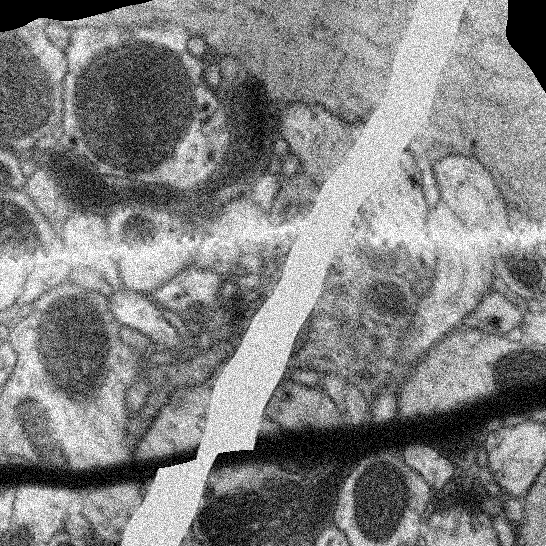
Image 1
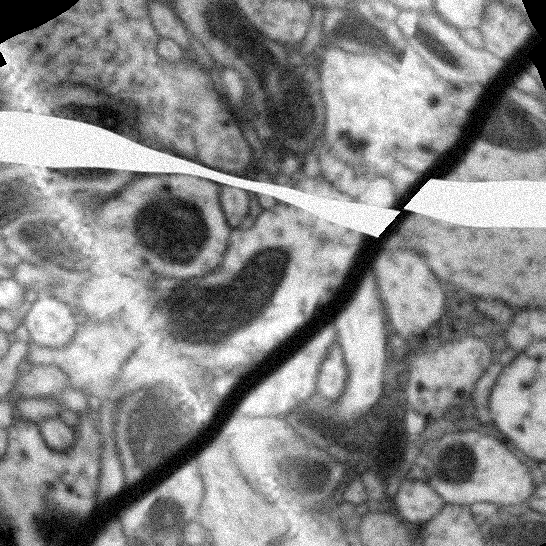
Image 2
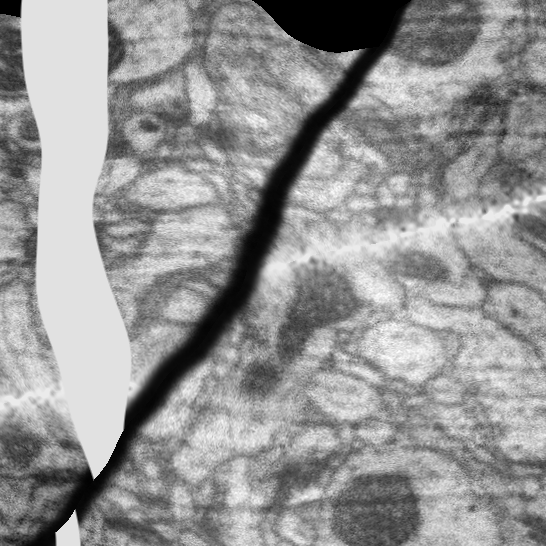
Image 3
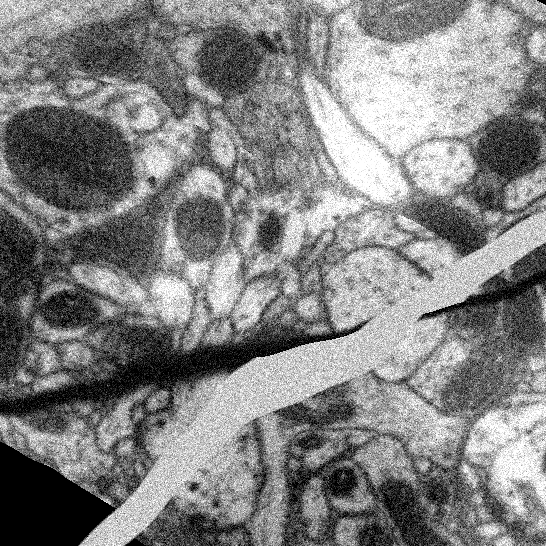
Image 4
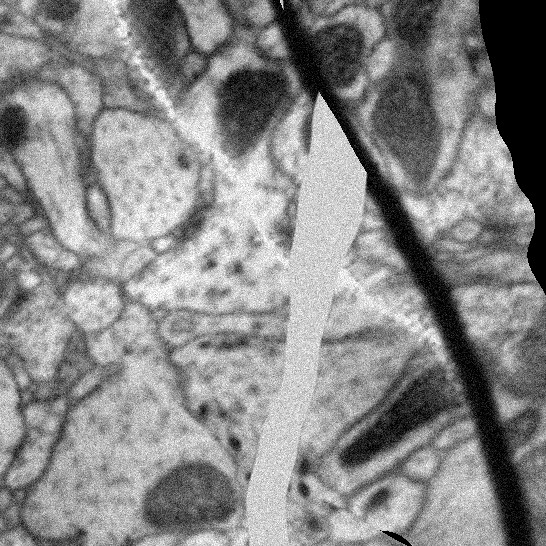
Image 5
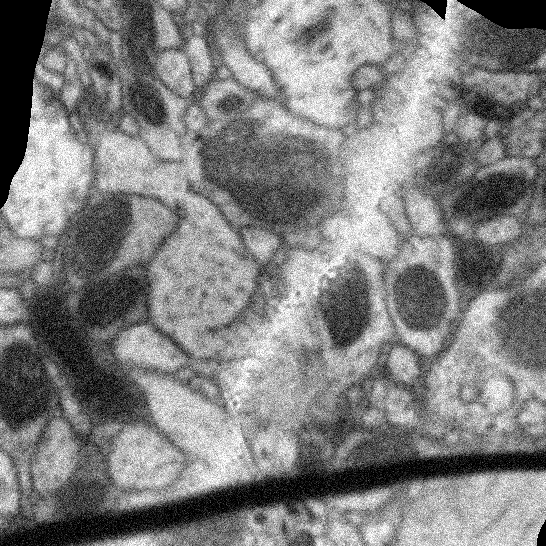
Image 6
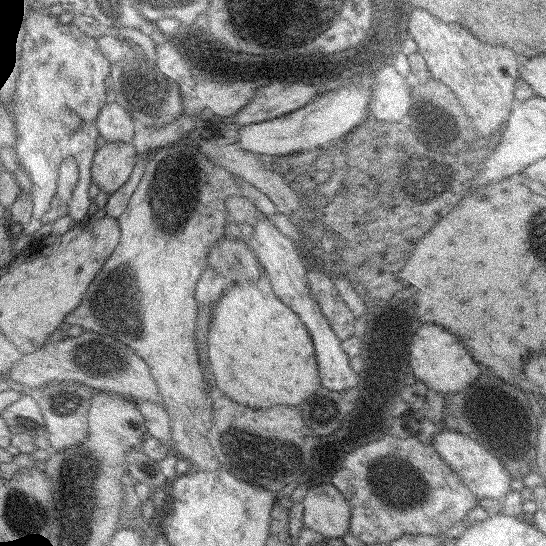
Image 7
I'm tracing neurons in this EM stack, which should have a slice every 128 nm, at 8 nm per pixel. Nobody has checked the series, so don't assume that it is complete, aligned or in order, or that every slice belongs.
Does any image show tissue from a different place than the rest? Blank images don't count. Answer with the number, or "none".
3

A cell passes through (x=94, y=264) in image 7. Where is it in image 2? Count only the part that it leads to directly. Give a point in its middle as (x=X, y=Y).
(x=49, y=507)

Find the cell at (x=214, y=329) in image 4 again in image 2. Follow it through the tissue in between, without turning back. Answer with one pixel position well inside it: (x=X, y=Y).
(x=95, y=365)

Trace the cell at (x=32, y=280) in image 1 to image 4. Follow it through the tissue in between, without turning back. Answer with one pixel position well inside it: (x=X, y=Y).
(x=201, y=320)

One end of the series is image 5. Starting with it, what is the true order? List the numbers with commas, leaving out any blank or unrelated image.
5, 2, 6, 4, 1, 7

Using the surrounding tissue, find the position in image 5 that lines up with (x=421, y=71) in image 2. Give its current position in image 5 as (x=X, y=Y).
(x=328, y=425)

